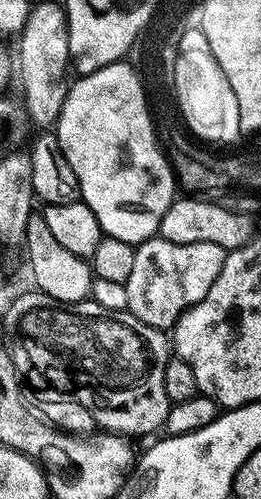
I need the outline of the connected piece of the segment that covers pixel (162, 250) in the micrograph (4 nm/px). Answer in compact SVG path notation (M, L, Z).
M159 236L139 243L130 280L124 283L128 313L156 330L171 331L176 321L210 292L210 284L222 272L225 253L218 244L174 244Z

